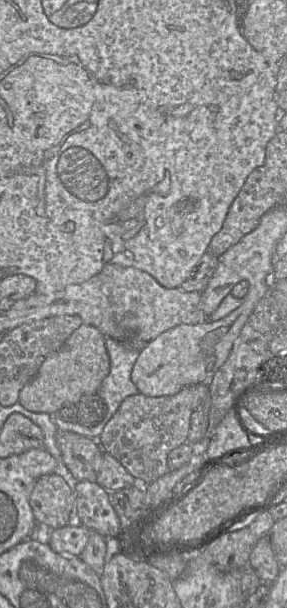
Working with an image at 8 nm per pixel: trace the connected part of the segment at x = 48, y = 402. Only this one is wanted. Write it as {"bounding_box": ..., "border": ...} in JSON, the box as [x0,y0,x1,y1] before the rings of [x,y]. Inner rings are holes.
{"bounding_box":[18,323,110,414],"border":[[[83,323],[70,335],[58,351],[50,354],[44,360],[37,374],[21,389],[18,402],[28,411],[53,414],[84,395],[95,394],[110,371],[110,359],[106,350],[105,339],[105,335],[96,327]]]}

